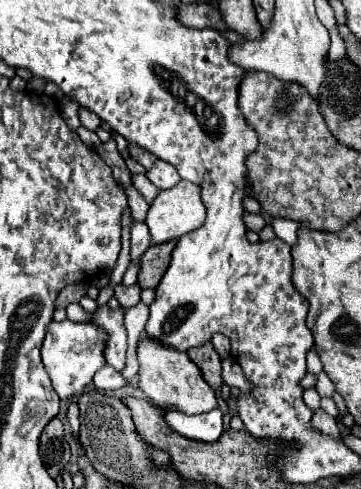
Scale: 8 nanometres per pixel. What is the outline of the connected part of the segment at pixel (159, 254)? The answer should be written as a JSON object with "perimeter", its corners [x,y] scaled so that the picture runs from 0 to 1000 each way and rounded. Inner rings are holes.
{"perimeter":[[[454,495],[454,499],[421,499],[404,519],[388,532],[388,556],[382,556],[382,581],[388,589],[432,589],[471,540],[471,524],[488,495]]]}

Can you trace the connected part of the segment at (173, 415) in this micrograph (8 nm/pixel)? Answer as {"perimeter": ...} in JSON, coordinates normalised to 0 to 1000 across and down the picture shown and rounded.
{"perimeter":[[[593,834],[571,847],[515,851],[504,843],[460,843],[460,863],[476,879],[499,883],[515,896],[554,904],[598,904],[615,888],[615,838]]]}

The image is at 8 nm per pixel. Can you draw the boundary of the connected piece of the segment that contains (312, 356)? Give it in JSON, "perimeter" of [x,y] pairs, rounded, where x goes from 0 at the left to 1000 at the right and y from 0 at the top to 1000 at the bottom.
{"perimeter":[[[859,712],[859,716],[853,716],[848,736],[853,736],[853,761],[864,761],[864,765],[886,765],[886,761],[892,761],[892,740],[886,740],[886,732],[881,732],[875,712]]]}

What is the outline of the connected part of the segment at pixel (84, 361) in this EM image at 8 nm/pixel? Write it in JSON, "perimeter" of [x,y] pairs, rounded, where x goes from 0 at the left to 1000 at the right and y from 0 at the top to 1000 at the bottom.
{"perimeter":[[[199,654],[144,658],[133,667],[122,703],[116,703],[116,740],[144,777],[150,798],[172,818],[199,814],[205,806],[227,802],[238,785],[255,781],[260,765],[294,748],[288,740],[288,695],[299,695],[299,679],[255,658],[211,663]]]}

